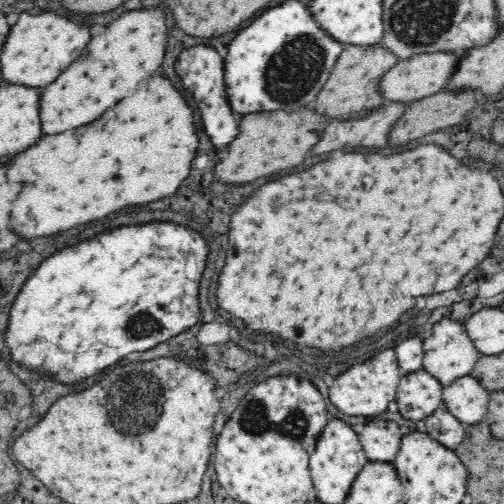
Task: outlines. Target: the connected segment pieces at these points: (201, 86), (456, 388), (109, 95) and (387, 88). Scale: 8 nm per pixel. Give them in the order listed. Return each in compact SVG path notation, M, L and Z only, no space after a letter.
M202 44L184 50L176 62L176 72L182 80L182 88L186 92L190 92L192 98L196 100L196 104L202 112L204 130L212 138L212 144L216 148L228 146L238 134L238 122L236 122L236 118L228 106L228 100L226 100L226 86L224 86L222 70L224 70L224 58L218 54L218 50L214 50L212 46L202 46Z
M471 374L443 387L443 406L465 426L485 420L488 401L488 390Z
M160 8L130 10L110 22L102 34L88 42L84 56L80 56L72 66L68 66L68 70L64 70L64 74L46 86L40 100L42 132L60 134L100 118L104 110L132 94L140 80L152 76L162 66L166 42L166 12Z
M443 52L416 54L412 58L402 59L394 68L382 76L379 91L385 101L406 102L418 101L444 91L454 76L462 60L462 53Z

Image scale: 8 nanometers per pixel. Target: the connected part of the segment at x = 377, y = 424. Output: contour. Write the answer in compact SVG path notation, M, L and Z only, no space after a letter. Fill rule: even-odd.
M370 419L359 434L359 441L364 446L368 460L378 462L392 462L400 448L400 440L400 427L394 420Z

